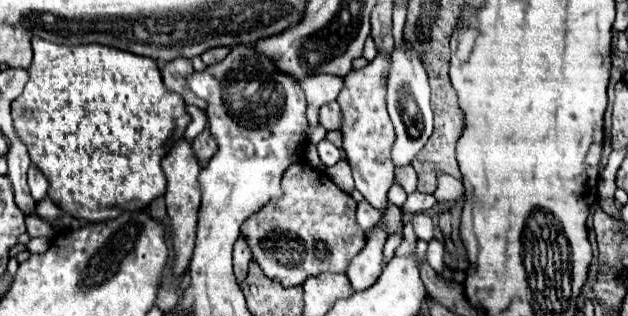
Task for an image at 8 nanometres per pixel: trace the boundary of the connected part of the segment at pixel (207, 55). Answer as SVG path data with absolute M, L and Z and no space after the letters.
M223 46L223 48L211 48L211 50L207 50L207 52L201 54L201 60L203 60L207 66L211 66L211 64L215 64L215 62L221 62L229 52L231 52L231 48L227 48L227 46Z

